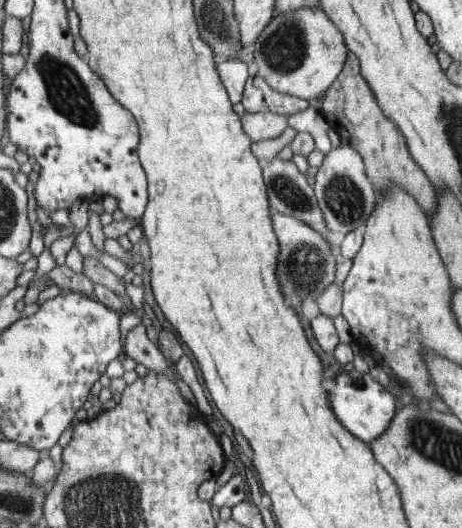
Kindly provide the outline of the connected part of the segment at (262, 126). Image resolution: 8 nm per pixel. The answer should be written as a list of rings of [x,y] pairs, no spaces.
[[[274,112],[245,113],[241,122],[244,122],[245,134],[253,142],[281,136],[288,127],[288,119]]]

